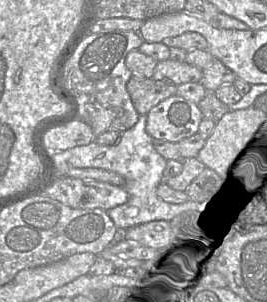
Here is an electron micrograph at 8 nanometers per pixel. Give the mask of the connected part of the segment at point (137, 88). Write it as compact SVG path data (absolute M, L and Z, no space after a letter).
M131 77L127 90L139 115L148 112L164 99L176 94L176 85L172 82L155 81L153 78L138 79Z

